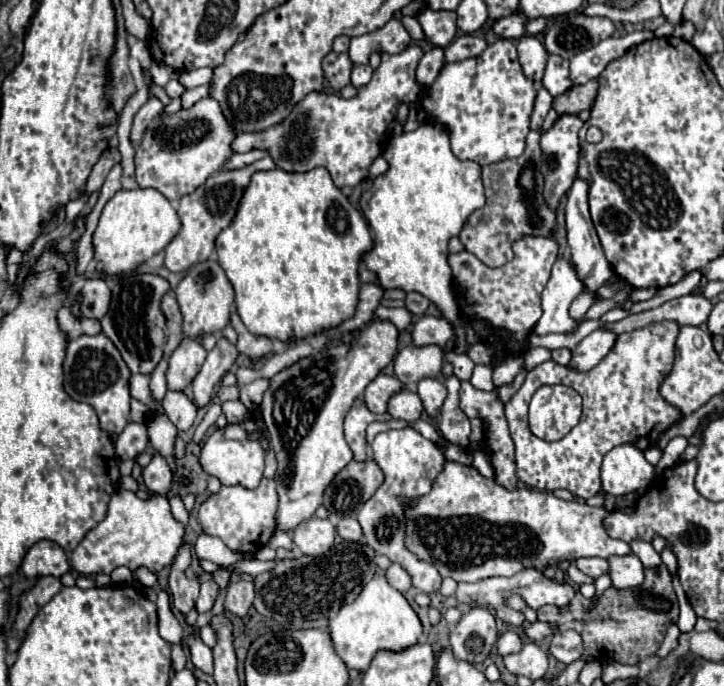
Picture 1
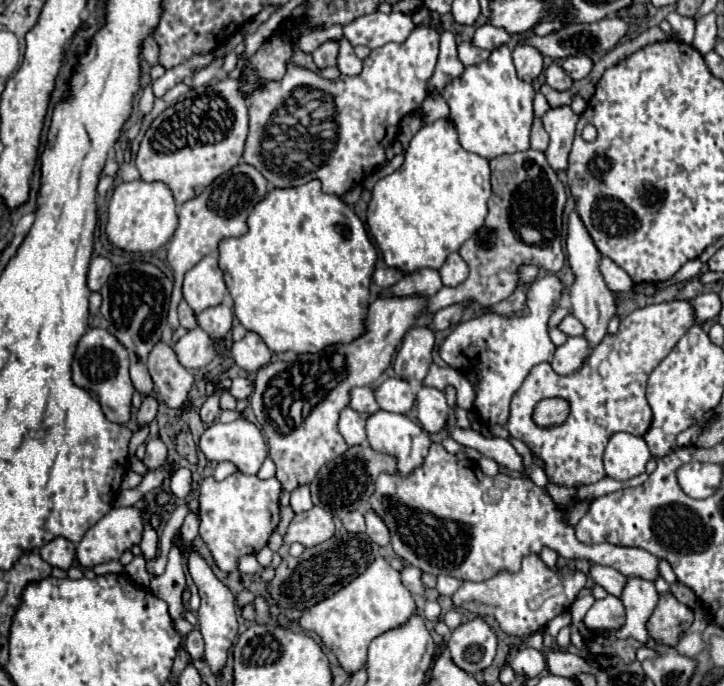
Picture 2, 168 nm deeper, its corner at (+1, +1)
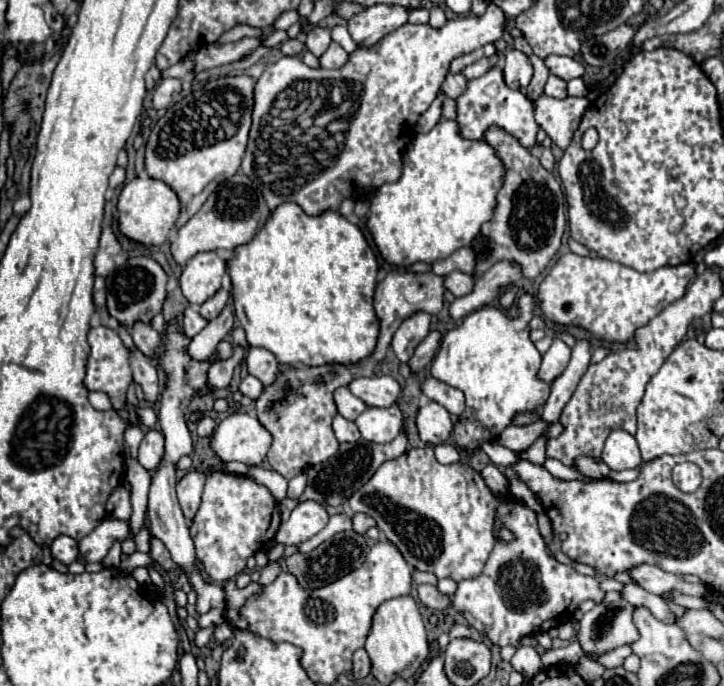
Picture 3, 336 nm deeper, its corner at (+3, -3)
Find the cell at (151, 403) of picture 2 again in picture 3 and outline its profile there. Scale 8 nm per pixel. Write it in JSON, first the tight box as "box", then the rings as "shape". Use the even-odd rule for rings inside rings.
{"box":[130,348,160,402],"shape":[[[136,348],[130,352],[130,368],[134,372],[134,382],[142,386],[146,400],[154,402],[160,394],[160,386],[158,386],[158,372],[154,368],[154,364]]]}

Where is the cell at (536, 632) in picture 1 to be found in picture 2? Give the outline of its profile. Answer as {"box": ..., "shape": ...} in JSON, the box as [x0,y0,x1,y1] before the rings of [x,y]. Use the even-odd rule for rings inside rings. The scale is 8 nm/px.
{"box":[584,594,624,630],"shape":[[[608,594],[606,598],[596,600],[594,606],[586,612],[584,624],[590,630],[596,630],[596,628],[604,628],[604,630],[620,628],[624,624],[624,606],[622,606],[620,598]]]}

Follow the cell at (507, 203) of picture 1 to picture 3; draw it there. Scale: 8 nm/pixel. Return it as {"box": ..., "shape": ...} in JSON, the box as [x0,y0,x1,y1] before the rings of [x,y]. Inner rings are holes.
{"box":[476,126,566,278],"shape":[[[492,126],[486,130],[484,140],[498,150],[498,156],[502,156],[506,164],[506,178],[498,192],[496,212],[480,230],[482,244],[476,246],[476,274],[482,276],[486,268],[498,260],[514,260],[522,264],[526,278],[536,278],[560,248],[560,238],[566,228],[562,188],[556,178],[542,168],[540,160],[506,130]]]}

